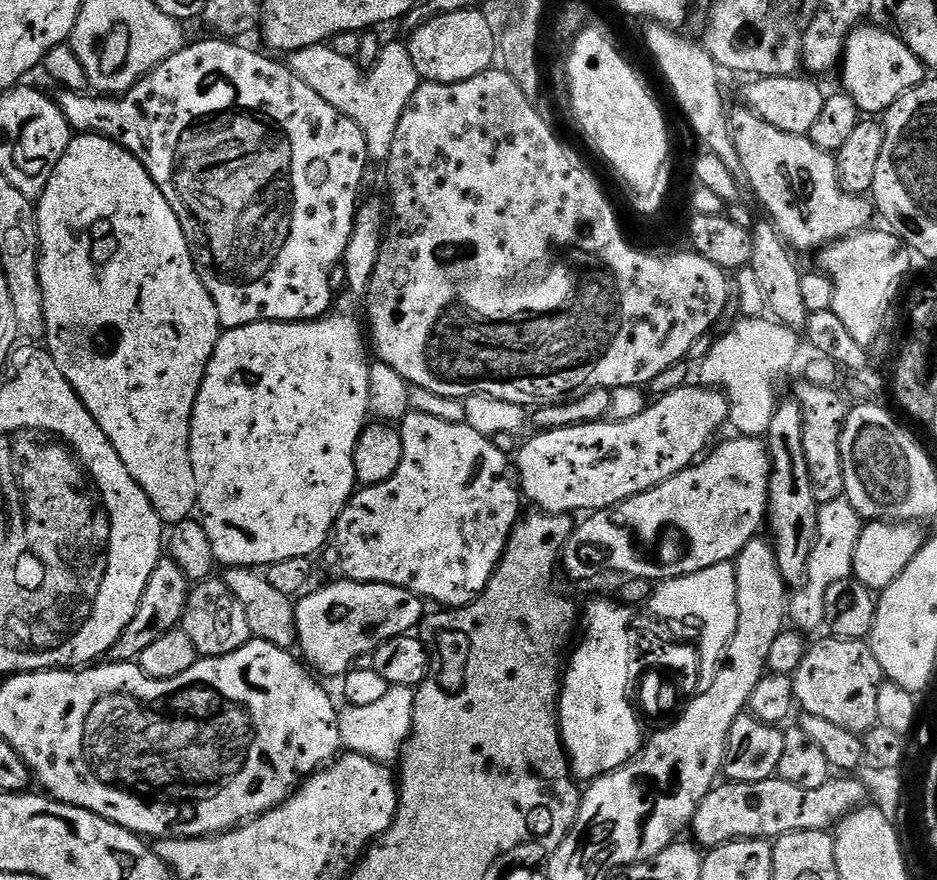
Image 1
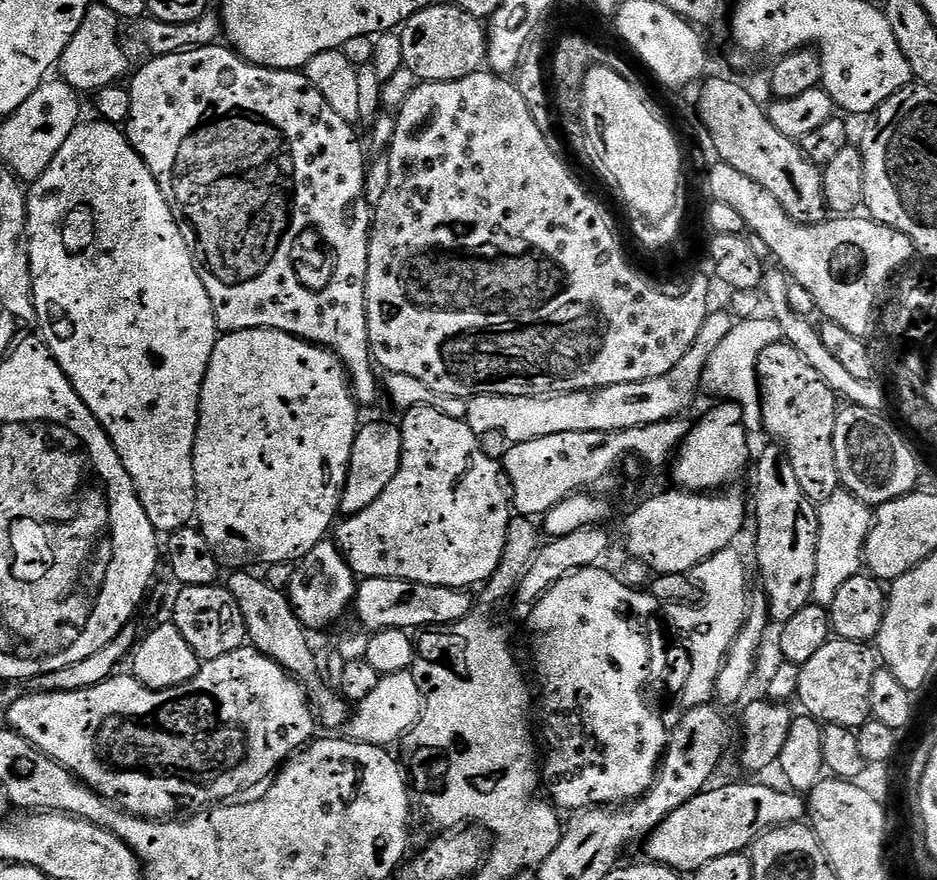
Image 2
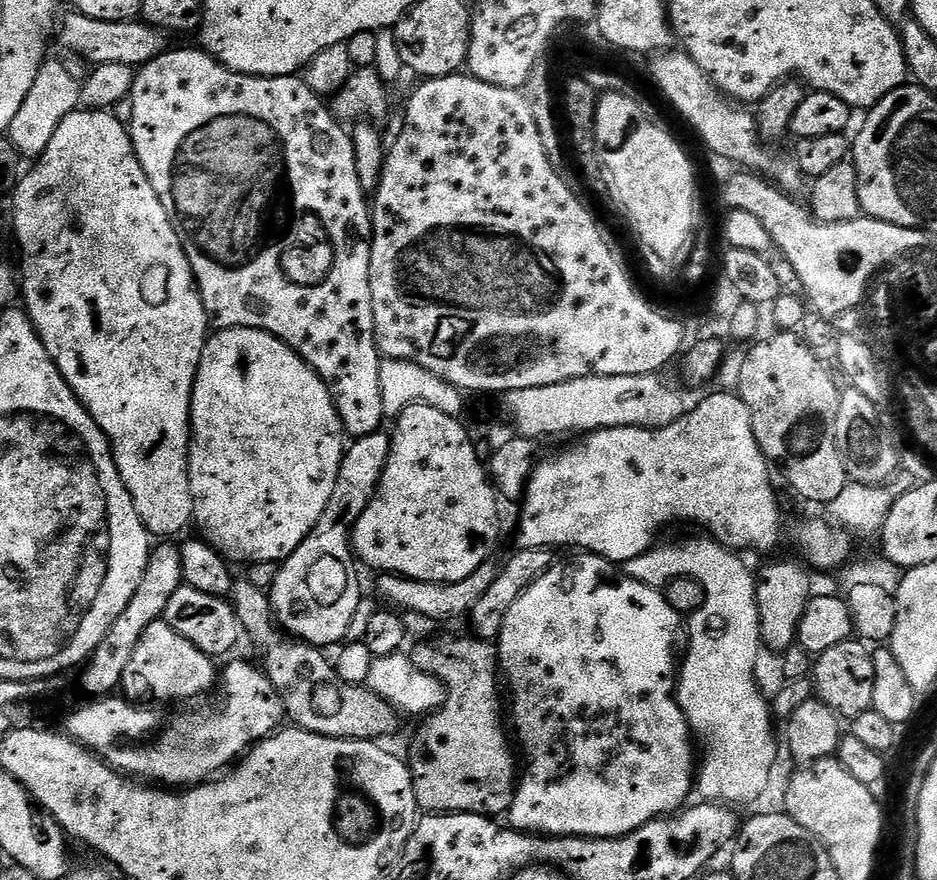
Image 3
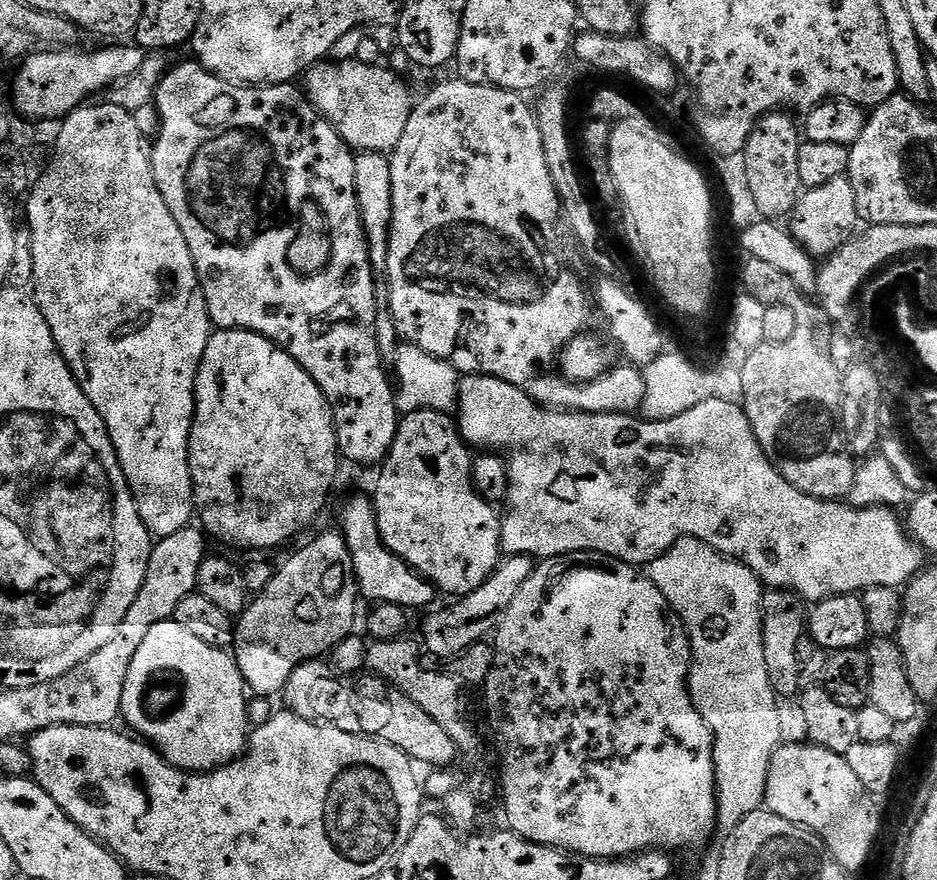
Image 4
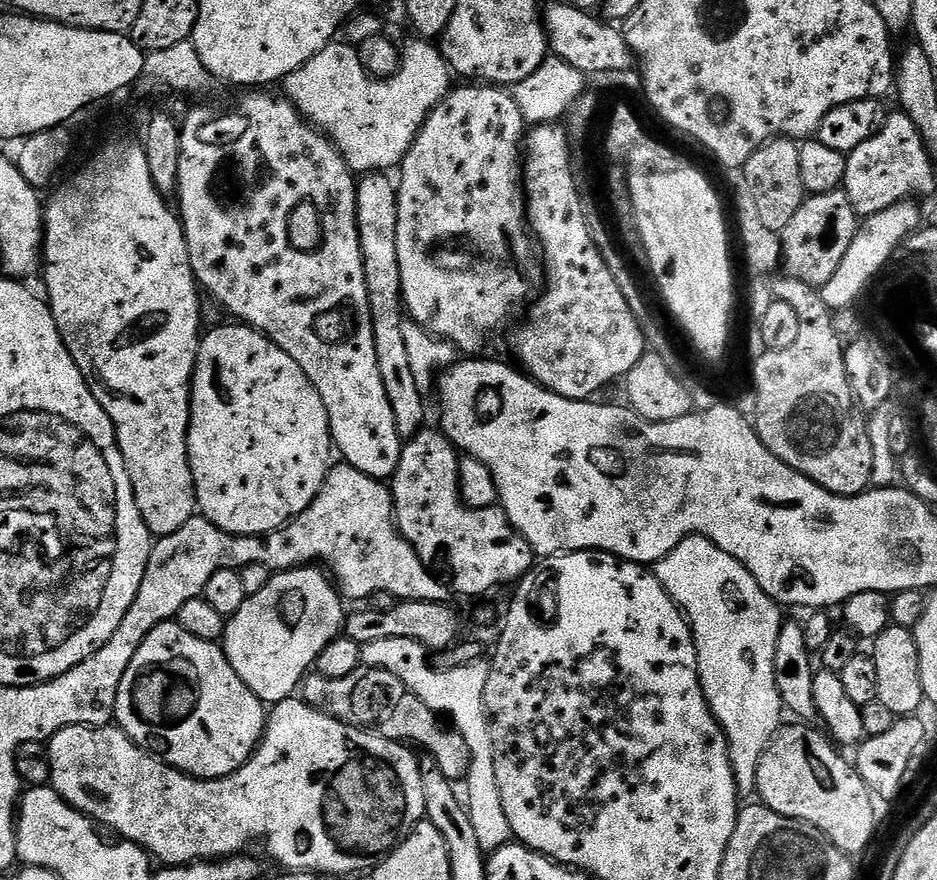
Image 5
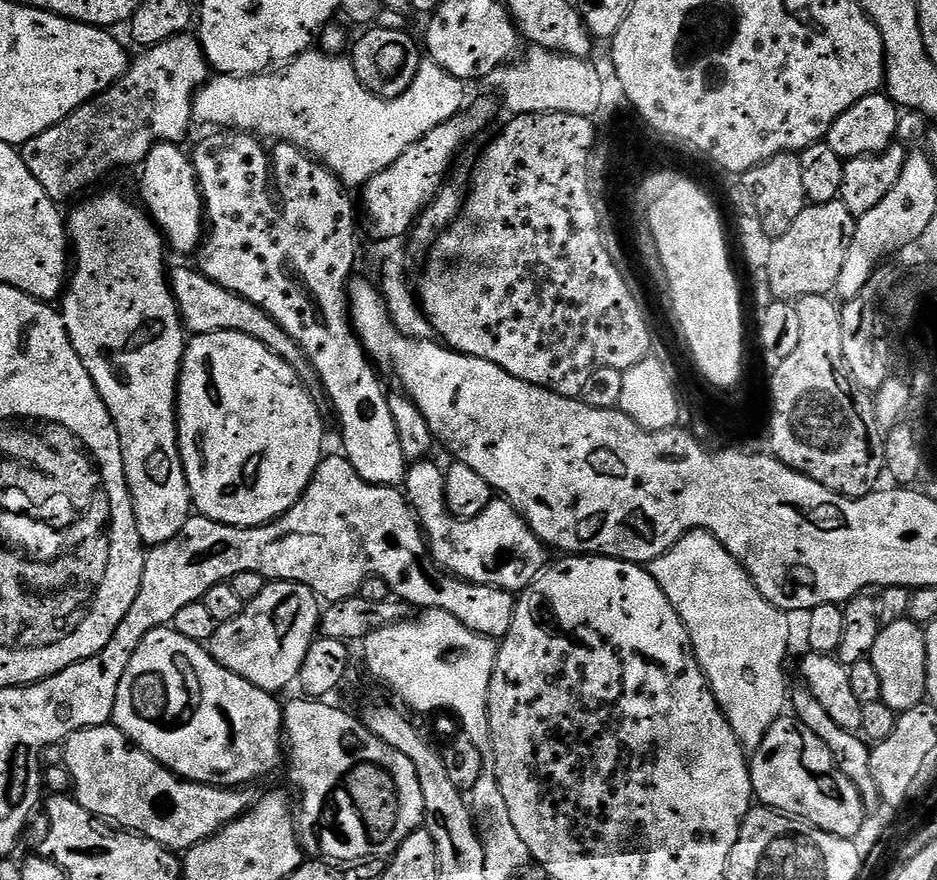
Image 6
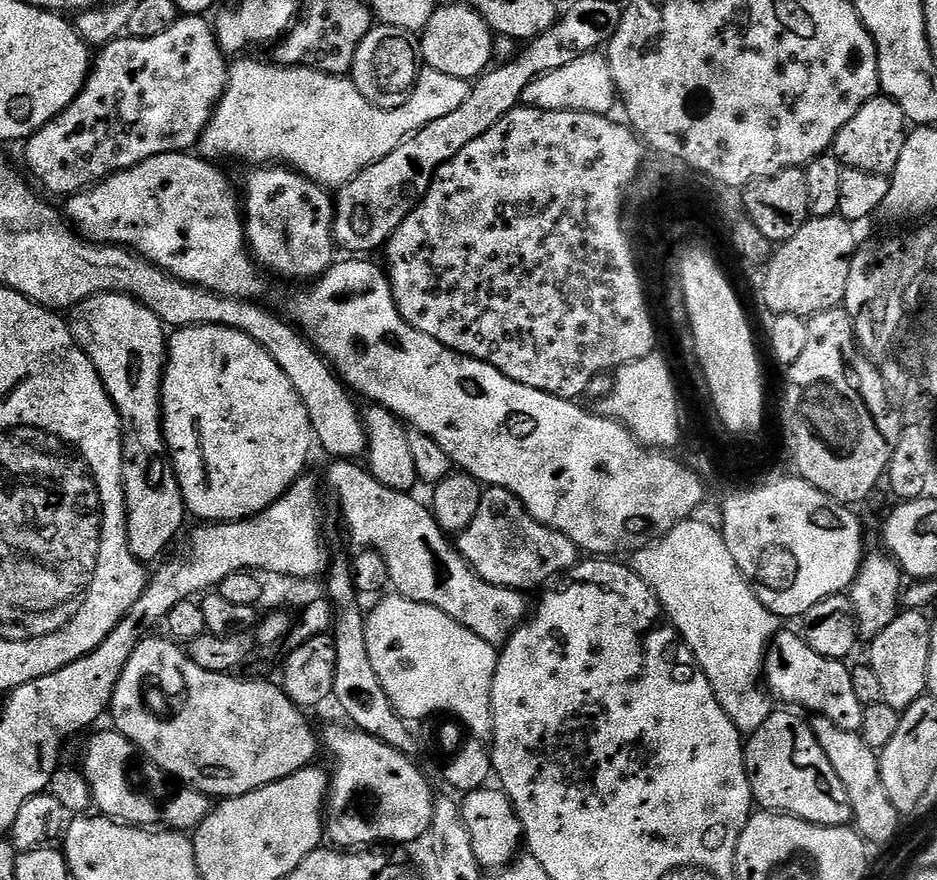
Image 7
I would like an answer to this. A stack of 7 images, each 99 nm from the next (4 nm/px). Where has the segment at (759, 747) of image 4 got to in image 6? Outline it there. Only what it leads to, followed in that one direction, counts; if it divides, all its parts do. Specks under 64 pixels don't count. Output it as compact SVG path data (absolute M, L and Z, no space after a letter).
M688 532L670 551L652 561L650 571L654 582L662 586L662 594L670 598L670 606L674 606L678 618L682 618L692 643L692 653L740 745L746 750L756 749L762 738L766 738L770 726L785 715L786 701L790 696L789 685L784 685L784 659L792 640L789 613L762 598L748 571L709 532Z

